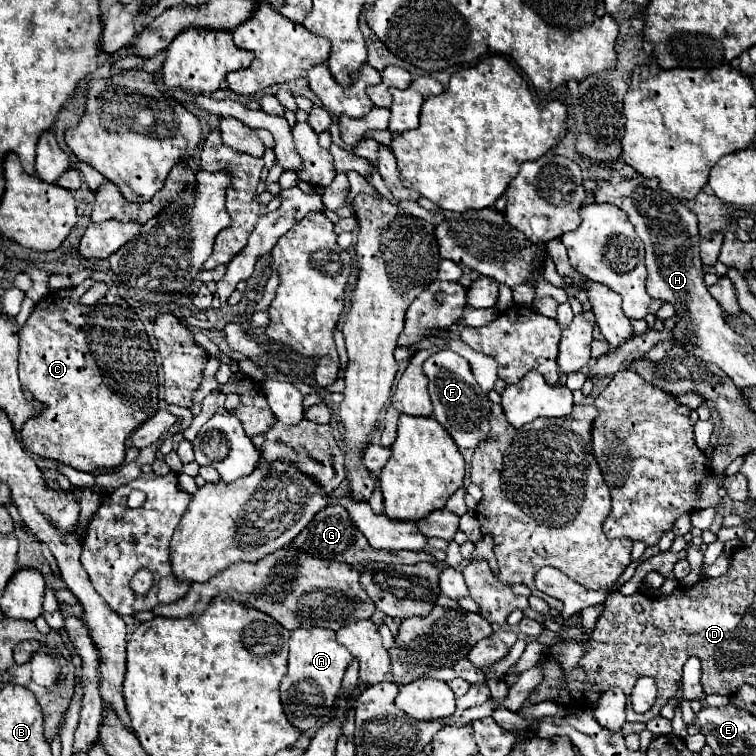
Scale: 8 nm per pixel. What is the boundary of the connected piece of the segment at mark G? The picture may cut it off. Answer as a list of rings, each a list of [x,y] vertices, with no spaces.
[[[327,506],[323,510],[319,510],[315,514],[315,518],[307,524],[307,528],[303,532],[299,532],[299,536],[293,540],[295,548],[301,548],[301,552],[309,554],[309,556],[317,556],[317,558],[325,558],[325,560],[341,560],[347,564],[355,564],[355,562],[369,562],[369,560],[377,560],[377,562],[387,562],[387,564],[417,564],[417,562],[437,562],[431,554],[425,552],[409,552],[409,550],[375,550],[369,548],[369,542],[365,540],[365,536],[361,534],[359,528],[355,528],[351,516],[345,512],[343,506]]]

